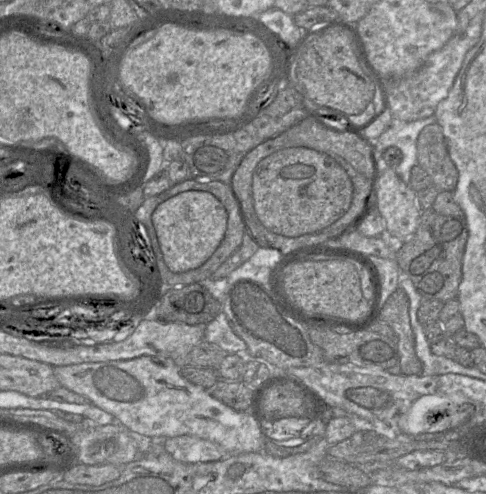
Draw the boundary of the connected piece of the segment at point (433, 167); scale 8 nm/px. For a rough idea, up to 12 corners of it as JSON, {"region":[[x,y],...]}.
{"region":[[438,123],[417,138],[417,161],[439,191],[458,170]]}

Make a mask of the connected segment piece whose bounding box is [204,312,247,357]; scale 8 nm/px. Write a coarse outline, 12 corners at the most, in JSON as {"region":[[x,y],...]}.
{"region":[[220,312],[205,325],[204,340],[226,354],[247,357],[247,345]]}

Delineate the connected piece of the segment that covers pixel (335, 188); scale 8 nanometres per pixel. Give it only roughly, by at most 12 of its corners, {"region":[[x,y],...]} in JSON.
{"region":[[305,147],[262,159],[255,214],[298,237],[349,210],[354,185]]}

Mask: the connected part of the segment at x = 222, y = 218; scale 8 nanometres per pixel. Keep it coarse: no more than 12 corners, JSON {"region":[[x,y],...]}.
{"region":[[207,191],[181,192],[152,213],[174,273],[204,264],[227,211]]}

